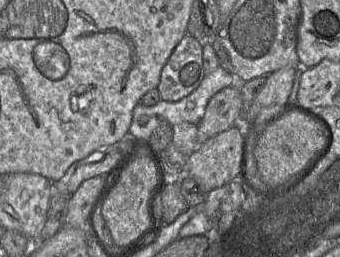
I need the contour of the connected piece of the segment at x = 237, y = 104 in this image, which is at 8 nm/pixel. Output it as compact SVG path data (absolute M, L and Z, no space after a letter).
M226 87L208 102L205 114L197 125L198 145L241 123L242 94L238 87Z

